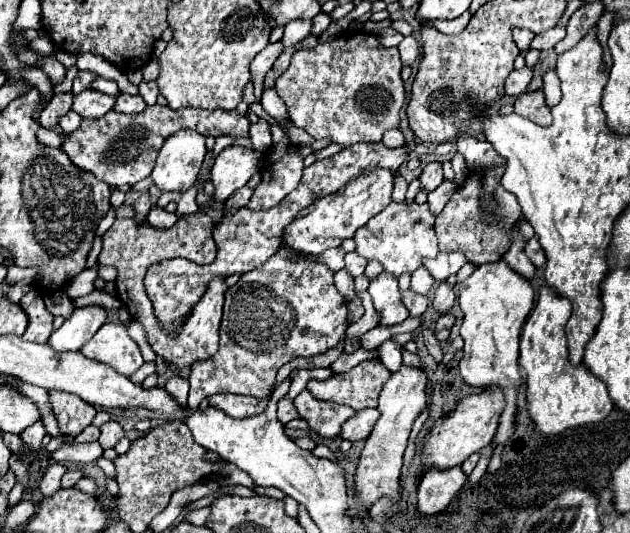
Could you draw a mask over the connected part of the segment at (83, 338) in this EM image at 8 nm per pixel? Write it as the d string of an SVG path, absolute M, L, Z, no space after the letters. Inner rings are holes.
M87 305L81 309L75 309L65 323L53 331L49 337L49 345L55 349L73 349L79 351L93 333L105 323L107 311L101 305Z

